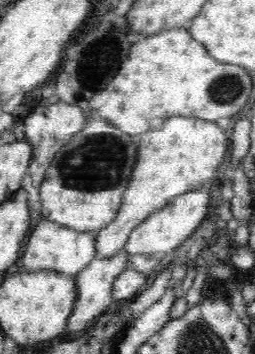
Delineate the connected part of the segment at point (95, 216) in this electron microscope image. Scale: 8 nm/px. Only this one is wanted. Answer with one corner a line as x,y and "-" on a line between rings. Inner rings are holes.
90,118
87,125
61,147
45,171
44,184
40,188
44,219
80,233
97,234
106,228
117,217
121,203
124,202
124,192
128,190
137,162
137,146
137,138
122,132
117,126
102,118

